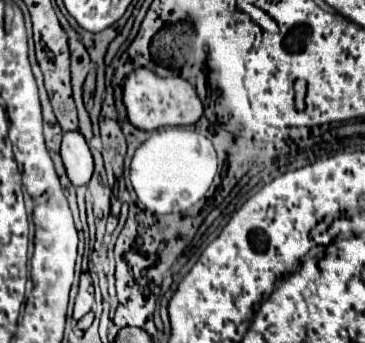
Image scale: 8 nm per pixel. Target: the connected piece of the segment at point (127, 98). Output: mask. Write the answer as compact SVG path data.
M136 69L126 79L124 85L124 105L128 109L128 119L132 125L144 131L152 131L164 125L192 125L202 117L202 103L194 91L194 87L176 77L158 77L148 69Z

